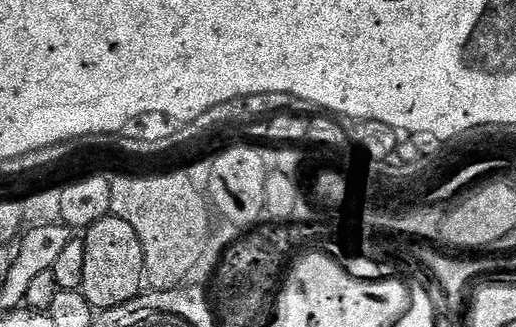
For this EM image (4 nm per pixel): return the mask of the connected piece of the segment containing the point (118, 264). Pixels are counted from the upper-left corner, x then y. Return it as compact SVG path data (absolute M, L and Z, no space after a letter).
M112 216L99 220L84 231L87 257L83 267L83 284L81 293L87 296L94 311L113 309L125 305L132 298L142 293L145 278L145 257L135 236L135 228L127 220Z

